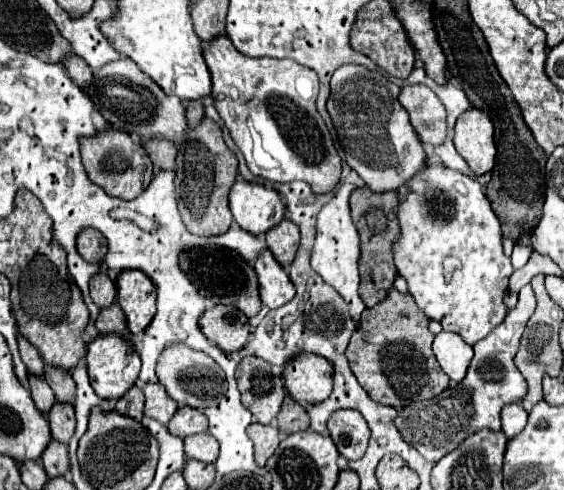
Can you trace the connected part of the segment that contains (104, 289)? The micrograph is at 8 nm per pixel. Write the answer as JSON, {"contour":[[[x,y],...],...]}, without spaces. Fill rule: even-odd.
{"contour":[[[97,273],[91,279],[91,299],[99,309],[107,309],[115,303],[117,297],[117,289],[115,283],[105,275],[105,273]]]}

